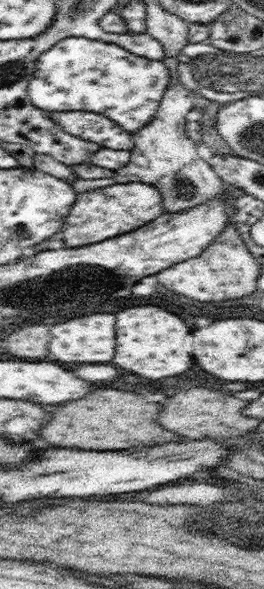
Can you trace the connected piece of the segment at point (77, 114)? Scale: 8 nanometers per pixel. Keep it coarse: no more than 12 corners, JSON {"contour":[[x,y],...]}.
{"contour":[[50,112],[63,131],[100,148],[134,150],[132,134],[107,116]]}

